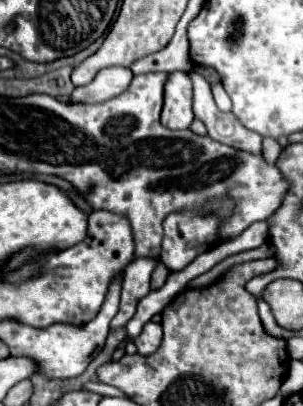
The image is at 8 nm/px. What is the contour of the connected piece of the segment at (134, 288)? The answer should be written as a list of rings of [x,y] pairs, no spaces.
[[[135,259],[131,261],[131,265],[127,265],[121,291],[121,307],[111,321],[111,329],[121,329],[131,321],[139,299],[143,299],[151,291],[149,279],[157,265],[159,265],[157,259]]]

